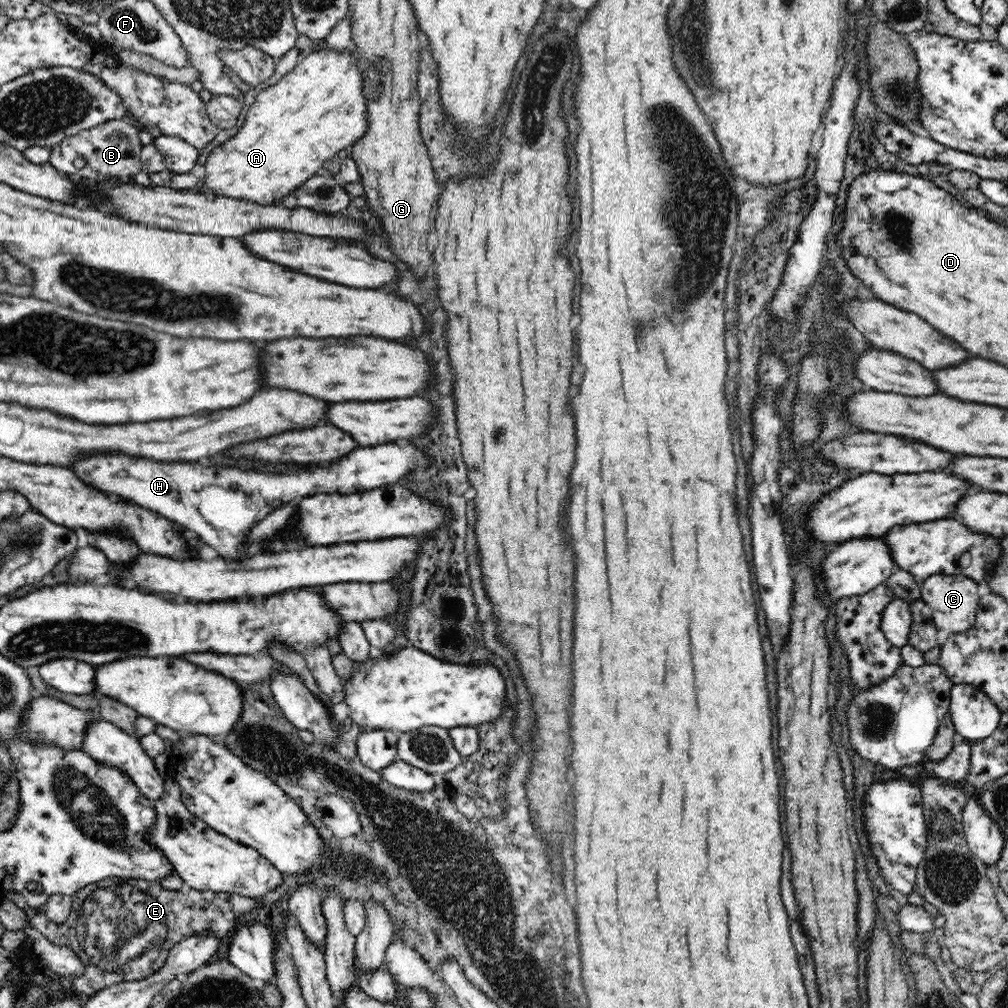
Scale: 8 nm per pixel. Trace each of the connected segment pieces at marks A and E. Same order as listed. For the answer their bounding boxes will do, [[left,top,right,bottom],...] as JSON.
[[204,46,368,205],[28,879,266,996]]

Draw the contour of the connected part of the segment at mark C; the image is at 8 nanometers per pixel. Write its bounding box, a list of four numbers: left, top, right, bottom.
[921,575,979,633]

